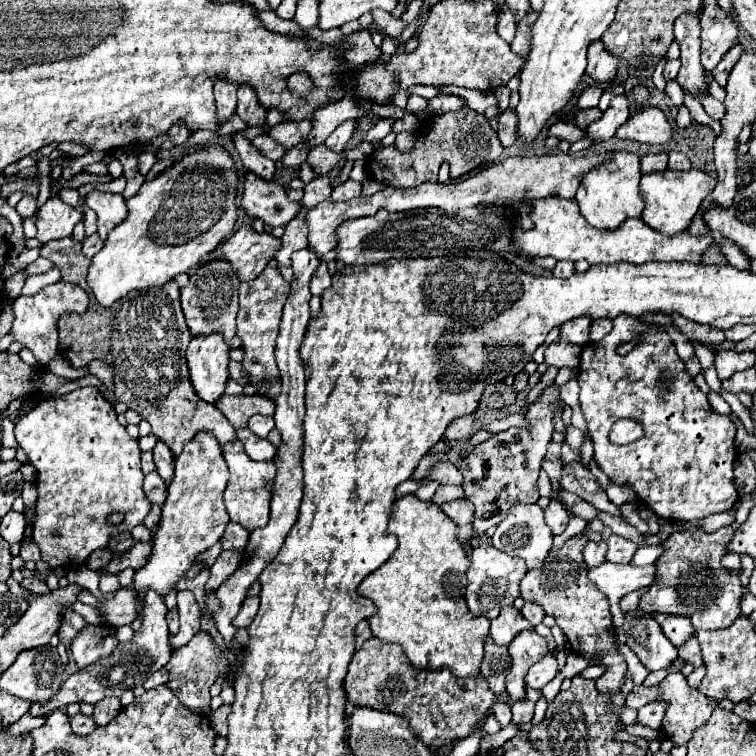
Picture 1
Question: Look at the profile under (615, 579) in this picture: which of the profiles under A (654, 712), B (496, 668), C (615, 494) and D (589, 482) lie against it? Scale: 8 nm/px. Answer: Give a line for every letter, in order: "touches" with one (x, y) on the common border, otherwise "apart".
A: apart
B: apart
C: apart
D: apart

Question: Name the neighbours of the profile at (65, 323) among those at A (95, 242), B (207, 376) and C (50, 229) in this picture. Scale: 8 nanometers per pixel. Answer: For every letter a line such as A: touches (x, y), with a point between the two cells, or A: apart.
A: touches (83, 253)
B: touches (189, 377)
C: touches (56, 238)

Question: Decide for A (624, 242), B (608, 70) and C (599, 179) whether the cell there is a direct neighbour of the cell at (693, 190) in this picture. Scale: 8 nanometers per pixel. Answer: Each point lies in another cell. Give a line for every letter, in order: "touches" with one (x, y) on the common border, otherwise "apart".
A: touches (659, 231)
B: apart
C: touches (642, 196)

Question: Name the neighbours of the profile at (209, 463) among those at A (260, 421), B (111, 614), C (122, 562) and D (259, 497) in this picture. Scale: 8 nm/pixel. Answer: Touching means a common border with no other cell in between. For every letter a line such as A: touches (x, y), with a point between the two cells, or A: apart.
A: apart
B: touches (136, 599)
C: touches (147, 557)
D: touches (226, 484)

